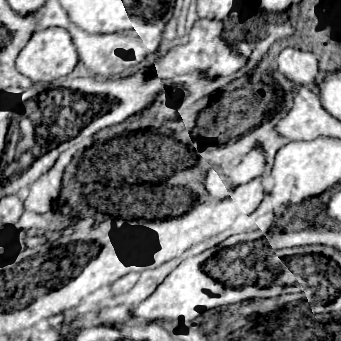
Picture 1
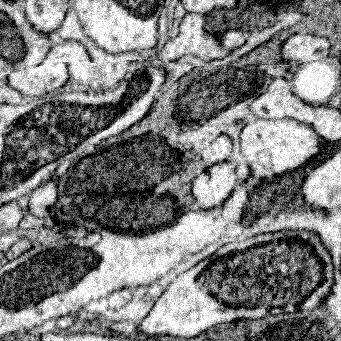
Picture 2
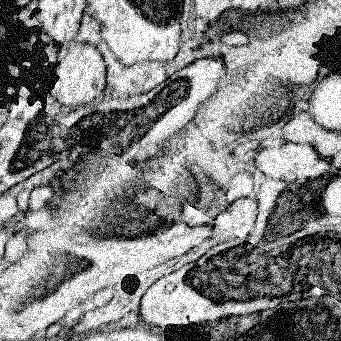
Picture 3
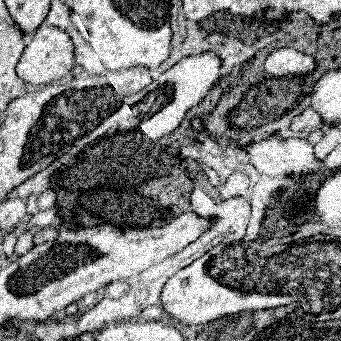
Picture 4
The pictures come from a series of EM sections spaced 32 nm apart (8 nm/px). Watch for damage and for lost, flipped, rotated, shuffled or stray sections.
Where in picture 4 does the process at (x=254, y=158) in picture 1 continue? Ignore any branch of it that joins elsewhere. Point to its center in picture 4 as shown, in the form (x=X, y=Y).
(x=237, y=183)

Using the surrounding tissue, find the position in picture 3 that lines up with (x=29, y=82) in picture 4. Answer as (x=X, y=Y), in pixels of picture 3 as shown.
(x=61, y=103)

